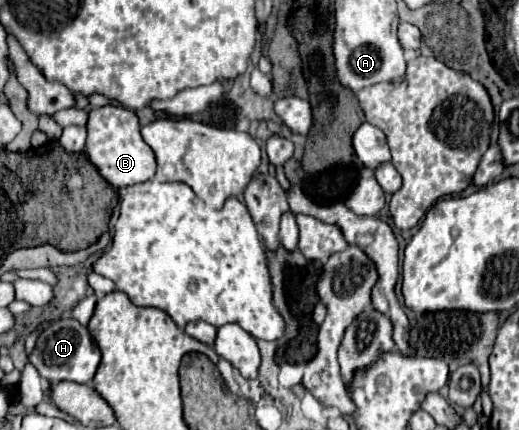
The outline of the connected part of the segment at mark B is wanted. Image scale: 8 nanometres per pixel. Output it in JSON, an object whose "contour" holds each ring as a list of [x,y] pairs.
{"contour":[[[104,105],[96,107],[88,115],[88,139],[86,139],[86,157],[98,169],[98,173],[106,179],[108,185],[122,189],[128,185],[150,181],[156,173],[156,155],[146,145],[140,135],[140,121],[132,109]]]}

